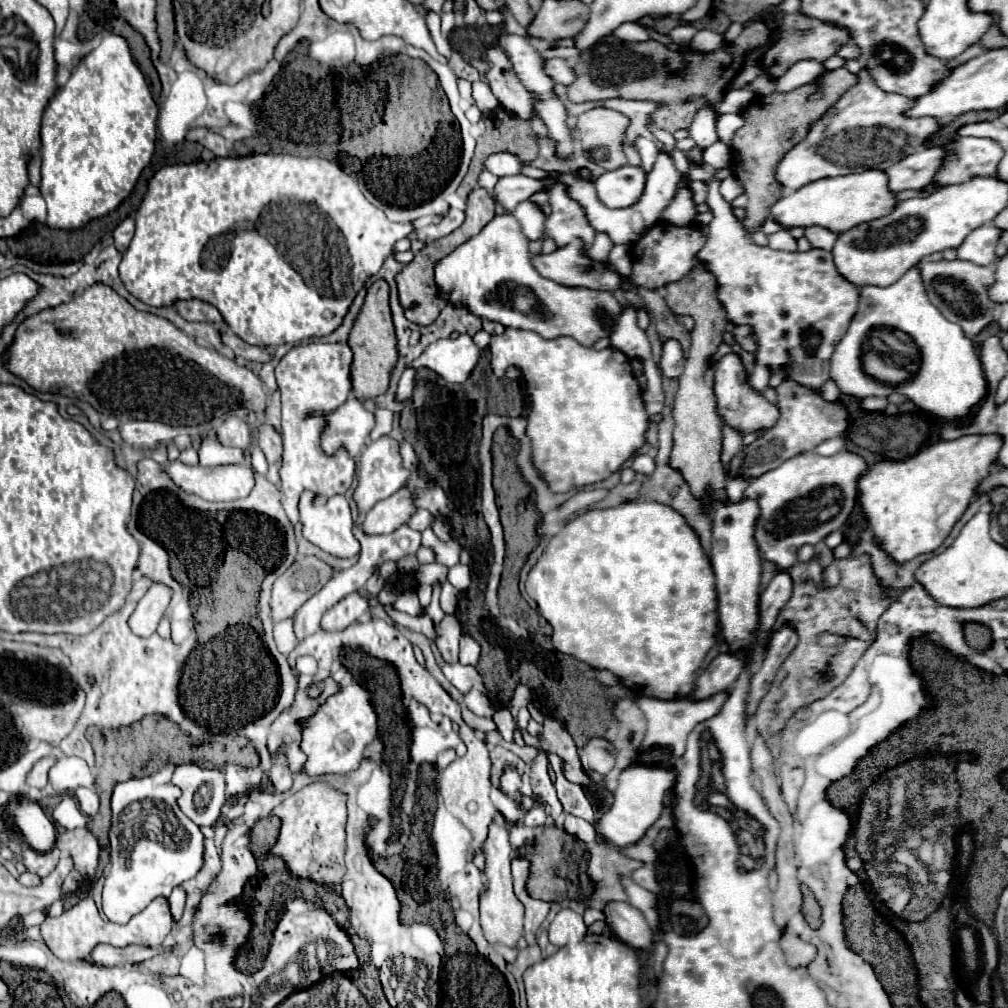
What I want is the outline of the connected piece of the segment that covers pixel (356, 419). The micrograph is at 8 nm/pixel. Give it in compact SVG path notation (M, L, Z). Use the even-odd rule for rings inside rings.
M355 396L337 408L337 412L329 414L329 428L321 438L321 446L325 454L333 454L339 446L349 448L353 456L359 456L367 442L369 434L375 428L375 414L367 410Z

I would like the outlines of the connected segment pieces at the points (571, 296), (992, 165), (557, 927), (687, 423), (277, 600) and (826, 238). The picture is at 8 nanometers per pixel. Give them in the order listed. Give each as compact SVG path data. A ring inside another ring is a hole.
M499 212L477 236L445 256L445 260L441 260L435 268L435 280L441 288L441 296L445 296L451 304L467 304L473 314L485 320L501 322L505 328L533 330L543 338L571 336L583 346L593 346L597 340L609 338L615 330L615 318L621 312L621 304L611 292L565 288L561 284L553 284L553 280L545 280L531 264L527 236L521 232L515 216L507 212ZM533 296L537 300L535 306L531 302Z
M957 138L949 146L949 150L951 150L951 154L949 154L945 166L935 176L935 184L939 184L939 186L961 184L961 182L969 180L971 176L991 176L997 172L997 166L1003 158L1001 144L991 138Z
M563 908L549 926L549 942L555 946L565 946L581 940L587 934L587 926L583 924L583 916Z
M703 264L695 266L681 282L671 282L665 286L665 302L675 314L691 314L695 318L695 334L691 332L691 348L687 356L687 364L683 374L679 376L679 390L673 404L675 432L673 432L673 452L671 464L679 468L689 482L691 492L701 498L707 488L711 488L715 498L725 498L725 478L723 468L719 464L721 452L721 418L717 414L715 400L715 366L711 364L713 354L723 342L723 334L727 332L729 318L725 306L717 298L717 278Z
M317 556L299 558L281 578L277 578L271 596L273 620L291 618L297 608L317 594L335 574L335 570Z
M813 226L813 228L807 228L807 230L805 230L805 236L807 236L809 242L813 244L813 248L831 250L839 234L831 232L829 228L823 228L823 226Z

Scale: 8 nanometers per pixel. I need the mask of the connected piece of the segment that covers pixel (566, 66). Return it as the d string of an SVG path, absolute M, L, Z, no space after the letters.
M551 58L551 60L545 60L545 72L551 76L553 82L557 84L573 84L575 80L575 72L573 72L573 64L569 60L563 60L563 58Z

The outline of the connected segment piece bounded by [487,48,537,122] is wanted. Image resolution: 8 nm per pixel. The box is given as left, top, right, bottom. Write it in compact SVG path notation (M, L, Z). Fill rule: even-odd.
M489 48L487 50L487 60L491 64L491 70L487 72L489 86L493 94L499 98L501 106L509 112L515 112L523 120L531 120L537 116L535 104L533 104L533 92L529 92L519 76L513 70L511 60L501 48Z

